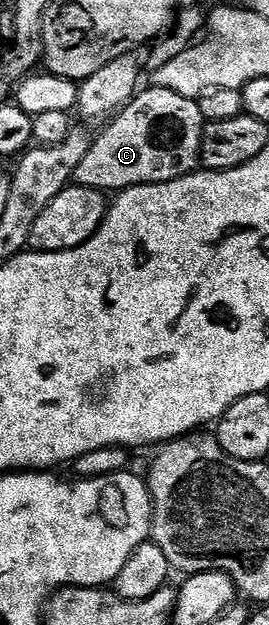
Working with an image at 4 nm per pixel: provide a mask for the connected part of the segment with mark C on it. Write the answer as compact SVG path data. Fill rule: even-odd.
M150 85L150 90L142 89L124 107L117 111L108 123L109 127L98 138L92 139L89 151L75 175L76 185L86 186L102 192L120 192L133 186L154 186L160 182L170 182L194 173L201 162L201 137L205 131L205 119L201 114L201 103L198 99L188 99L179 92L167 87Z

